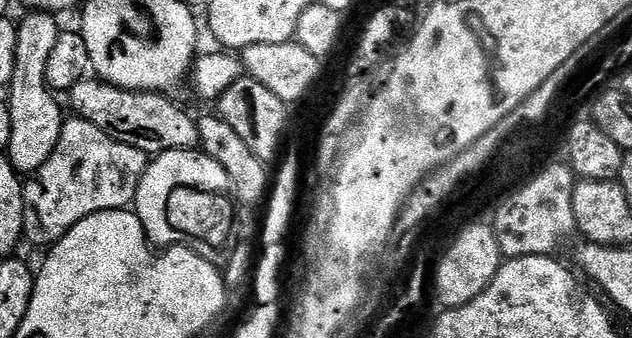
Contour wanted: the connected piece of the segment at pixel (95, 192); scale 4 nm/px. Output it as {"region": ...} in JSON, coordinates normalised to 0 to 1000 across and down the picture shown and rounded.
{"region":[[[108,346],[103,349],[95,414],[78,476],[108,476],[114,482],[114,506],[117,494],[123,494],[127,577],[120,595],[104,595],[104,577],[92,583],[92,595],[57,595],[63,660],[76,686],[93,692],[95,683],[108,683],[142,633],[155,633],[158,621],[207,615],[214,565],[222,556],[222,530],[234,497],[237,464],[225,441],[176,411],[166,388],[155,382],[142,358]]]}

